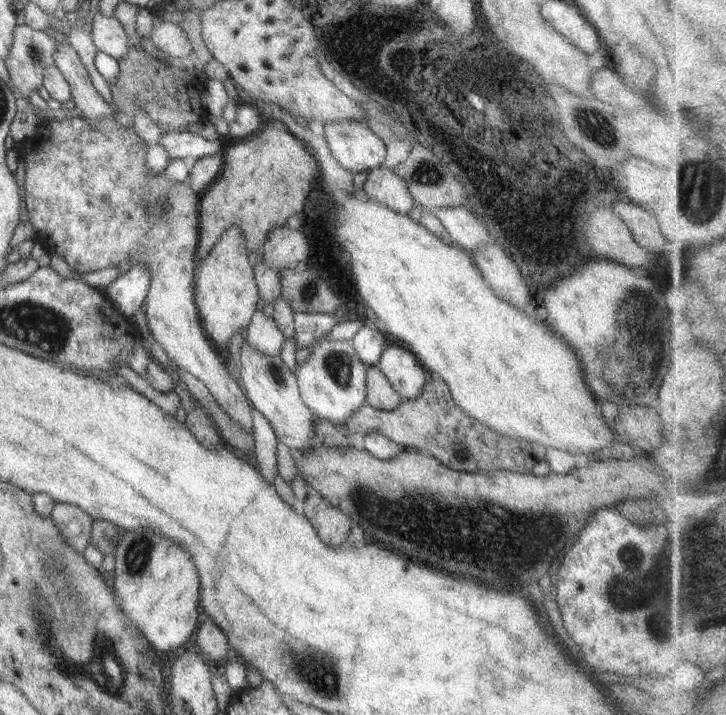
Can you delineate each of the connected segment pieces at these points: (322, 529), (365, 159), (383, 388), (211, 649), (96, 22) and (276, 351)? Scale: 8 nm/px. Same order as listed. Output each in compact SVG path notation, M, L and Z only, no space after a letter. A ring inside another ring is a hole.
M310 492L305 498L304 515L310 519L324 545L338 547L351 539L349 531L354 520L316 492Z
M342 119L324 124L324 138L340 166L352 173L382 166L387 148L366 122Z
M377 366L367 368L366 403L378 410L394 410L404 398L396 393Z
M205 617L200 621L196 632L196 644L201 648L202 654L214 664L225 660L228 649L231 648L224 631Z
M99 10L92 17L92 38L99 51L120 61L128 49L128 36L124 26L116 17L106 16Z
M256 310L244 329L247 342L267 356L279 357L287 339L272 318Z

